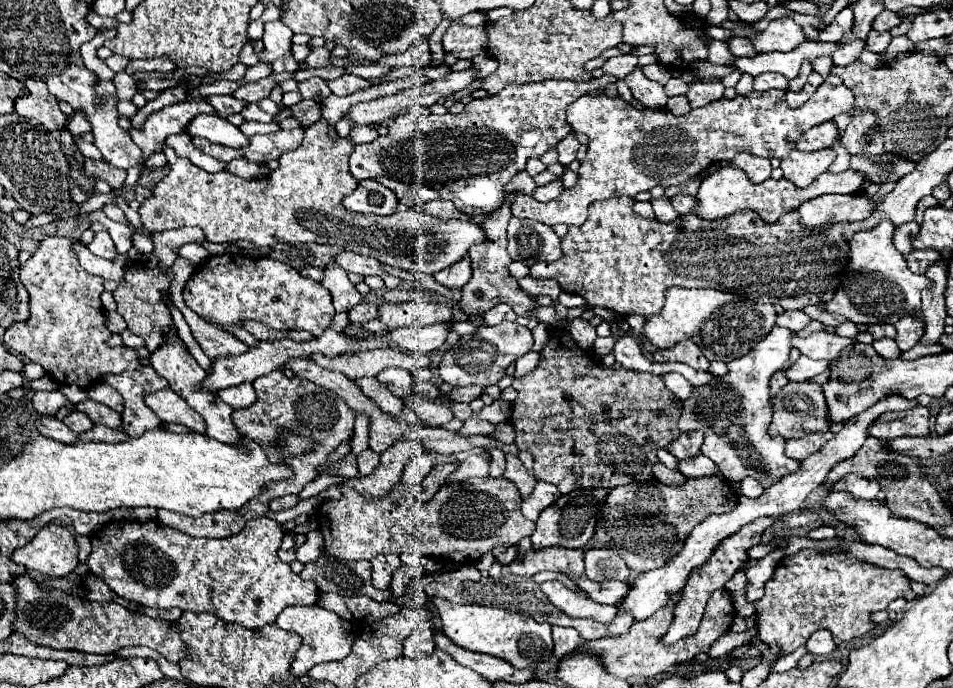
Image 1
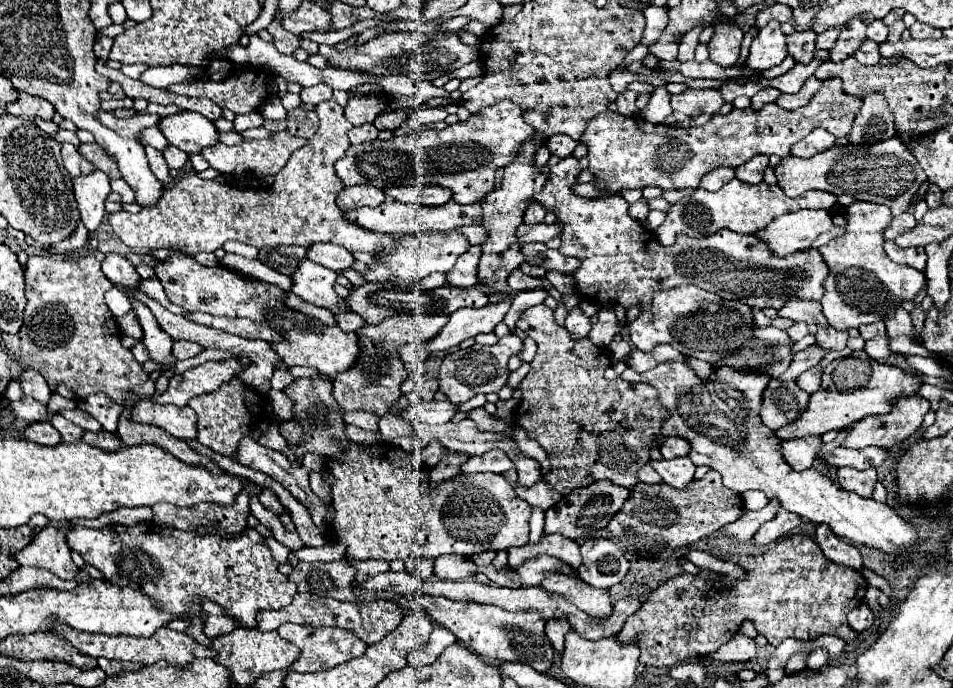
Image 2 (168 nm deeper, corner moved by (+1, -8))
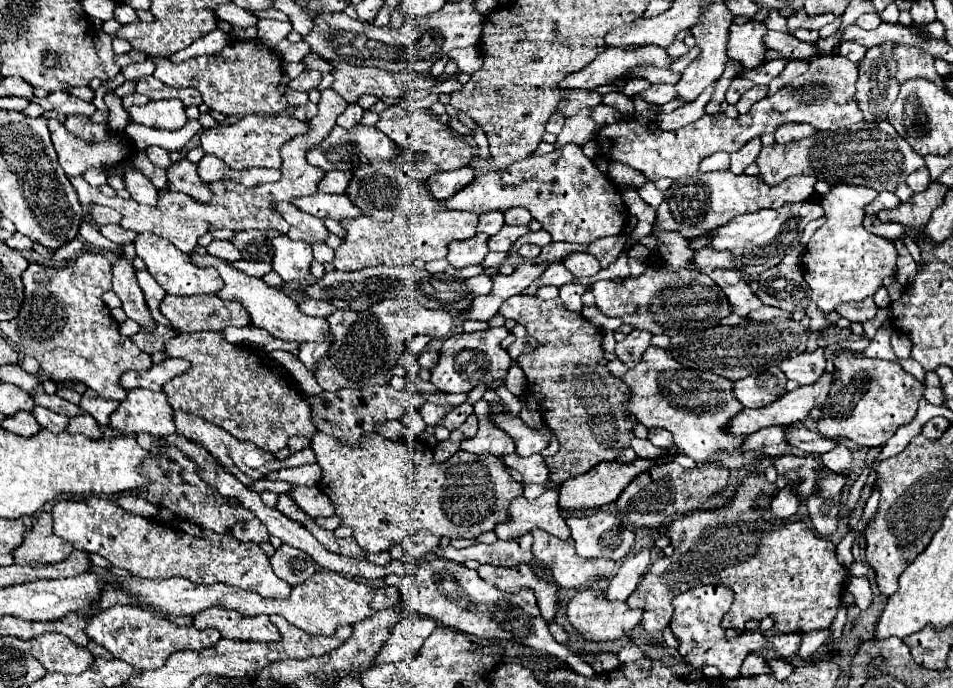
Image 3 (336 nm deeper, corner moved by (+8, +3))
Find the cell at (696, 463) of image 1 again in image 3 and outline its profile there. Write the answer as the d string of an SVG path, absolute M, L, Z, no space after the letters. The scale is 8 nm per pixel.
M634 437L632 441L630 441L630 447L636 451L636 455L638 457L642 457L642 459L662 459L664 455L666 455L666 449L658 449L658 447L654 447L648 439L638 439L638 437Z

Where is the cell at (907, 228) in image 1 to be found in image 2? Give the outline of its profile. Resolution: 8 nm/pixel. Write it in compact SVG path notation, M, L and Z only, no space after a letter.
M901 214L899 218L893 218L893 222L885 228L885 240L895 240L897 236L901 236L903 232L909 232L915 228L915 218L909 214Z

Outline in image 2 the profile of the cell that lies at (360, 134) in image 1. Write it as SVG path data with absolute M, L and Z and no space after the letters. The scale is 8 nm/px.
M365 124L365 126L353 128L349 132L349 140L351 140L351 144L365 144L365 142L377 140L377 134L379 134L379 130L373 124Z

